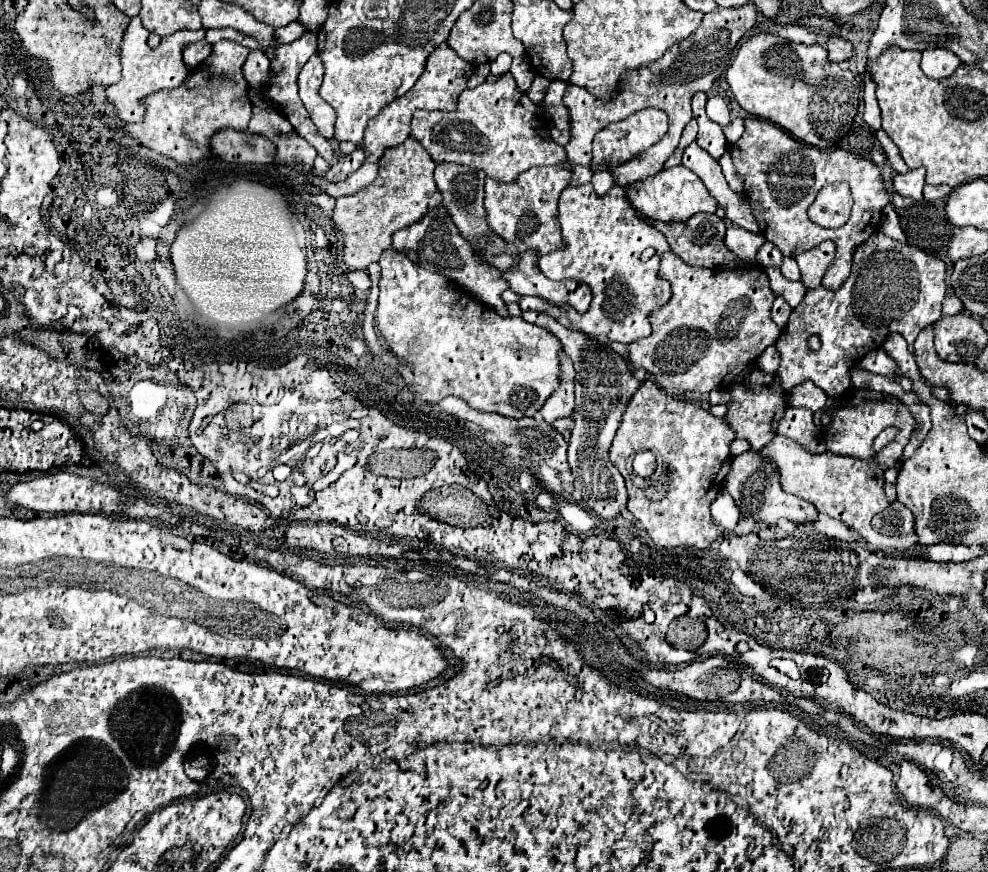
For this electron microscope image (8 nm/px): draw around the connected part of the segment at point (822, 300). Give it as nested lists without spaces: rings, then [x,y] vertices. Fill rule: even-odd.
[[[882,232],[872,234],[864,244],[856,248],[852,260],[852,274],[848,276],[844,286],[840,286],[838,290],[828,290],[824,286],[808,290],[802,302],[792,310],[786,330],[780,334],[776,342],[776,350],[780,352],[782,358],[778,374],[780,382],[784,382],[784,390],[792,390],[796,384],[812,380],[830,398],[842,396],[852,384],[850,368],[856,366],[860,358],[864,358],[868,352],[878,350],[884,344],[884,340],[894,332],[900,332],[908,340],[908,344],[912,344],[922,328],[930,326],[942,316],[944,294],[946,294],[946,264],[940,258],[924,254],[914,246],[892,240]],[[812,334],[818,334],[822,340],[818,352],[806,350],[806,338]]]

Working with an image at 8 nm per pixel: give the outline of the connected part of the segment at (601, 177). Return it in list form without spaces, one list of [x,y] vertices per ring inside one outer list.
[[[604,170],[604,172],[600,172],[600,174],[594,174],[592,184],[594,184],[596,194],[598,194],[598,196],[604,196],[610,188],[618,186],[618,180],[616,180],[616,176],[614,176],[610,170]]]

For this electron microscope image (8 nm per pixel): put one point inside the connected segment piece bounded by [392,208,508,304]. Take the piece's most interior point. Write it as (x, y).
(434, 243)

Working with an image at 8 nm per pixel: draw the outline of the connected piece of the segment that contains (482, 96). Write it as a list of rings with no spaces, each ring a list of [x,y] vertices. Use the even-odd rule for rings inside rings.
[[[510,72],[496,82],[484,82],[460,94],[456,112],[428,112],[416,110],[412,118],[412,136],[424,144],[432,160],[468,164],[484,170],[488,178],[510,184],[532,166],[564,164],[566,150],[550,138],[550,122],[536,116],[540,108],[518,90]],[[532,122],[540,122],[540,128]]]

